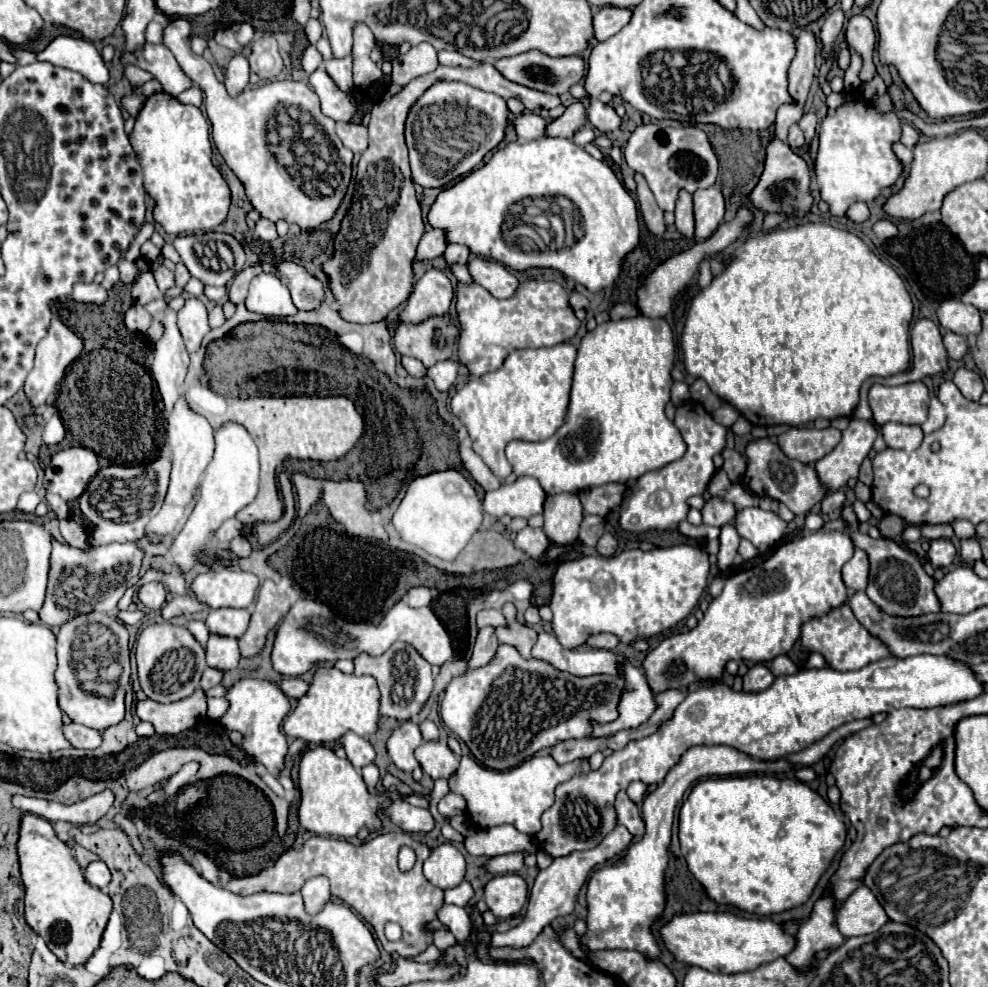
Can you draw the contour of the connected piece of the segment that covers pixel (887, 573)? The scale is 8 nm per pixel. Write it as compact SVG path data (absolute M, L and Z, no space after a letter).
M850 505L844 507L842 517L850 523L850 537L852 537L854 545L864 549L870 557L870 581L868 581L866 595L878 605L878 609L882 613L894 615L894 617L918 617L918 615L940 611L940 599L934 593L936 581L934 581L934 577L930 577L924 571L916 553L900 547L898 543L894 543L890 539L876 541L876 539L870 539L868 535L862 535L858 531L858 519Z

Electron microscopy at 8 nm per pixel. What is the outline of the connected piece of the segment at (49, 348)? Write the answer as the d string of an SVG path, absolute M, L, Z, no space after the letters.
M54 317L50 321L50 325L48 325L48 335L36 347L34 369L30 371L30 375L26 379L26 385L24 385L26 397L32 403L32 407L40 407L42 403L48 401L48 397L56 391L56 385L62 381L62 377L66 373L66 367L72 365L78 359L78 355L82 353L82 349L84 349L82 339L78 335L74 335L60 319Z

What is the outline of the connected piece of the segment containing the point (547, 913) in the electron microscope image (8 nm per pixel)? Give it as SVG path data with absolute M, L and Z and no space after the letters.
M616 825L616 829L612 829L612 833L608 833L608 837L604 837L604 841L600 841L600 845L596 845L596 849L576 851L576 853L570 853L568 857L556 857L548 869L542 869L538 873L534 887L530 891L530 901L528 901L528 907L522 915L522 921L504 933L492 931L490 945L492 947L514 947L514 949L528 947L542 933L542 929L552 923L552 919L570 915L574 911L576 895L578 895L580 887L586 883L592 869L600 863L606 863L608 859L618 857L622 851L626 851L626 847L630 843L632 843L632 835L628 833L628 829L622 825Z

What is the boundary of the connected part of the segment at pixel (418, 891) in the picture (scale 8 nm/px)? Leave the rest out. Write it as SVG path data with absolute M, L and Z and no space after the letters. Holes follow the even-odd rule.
M384 833L378 835L362 845L352 845L344 839L330 839L330 837L310 837L300 851L290 849L274 863L274 867L260 871L258 875L250 877L232 877L226 885L228 891L238 895L252 895L260 891L270 893L296 893L302 889L304 881L316 875L326 875L330 879L332 895L356 909L368 925L372 925L376 937L384 945L388 953L396 951L404 959L412 959L426 951L432 943L434 929L430 923L438 919L438 911L444 905L444 891L432 885L422 875L422 863L428 859L430 847L412 839L408 833ZM400 847L410 847L416 851L416 865L412 871L402 873L398 869L396 857ZM388 921L398 921L404 935L400 941L388 941L384 935L384 925Z

